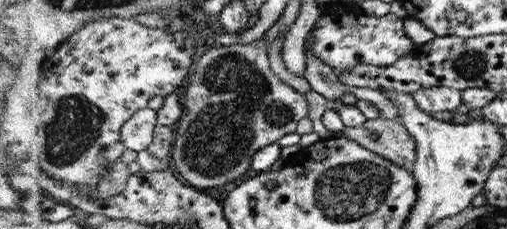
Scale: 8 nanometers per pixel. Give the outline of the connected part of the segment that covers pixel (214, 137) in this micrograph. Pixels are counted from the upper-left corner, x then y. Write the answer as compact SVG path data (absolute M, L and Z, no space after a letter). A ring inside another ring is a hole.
M264 38L250 44L220 45L205 51L184 88L185 116L177 124L177 141L171 158L173 168L181 179L197 189L219 187L245 175L251 169L257 152L268 145L277 144L283 135L293 133L297 121L303 119L309 111L305 97L297 93L291 85L283 83L277 73L273 73L269 43Z

